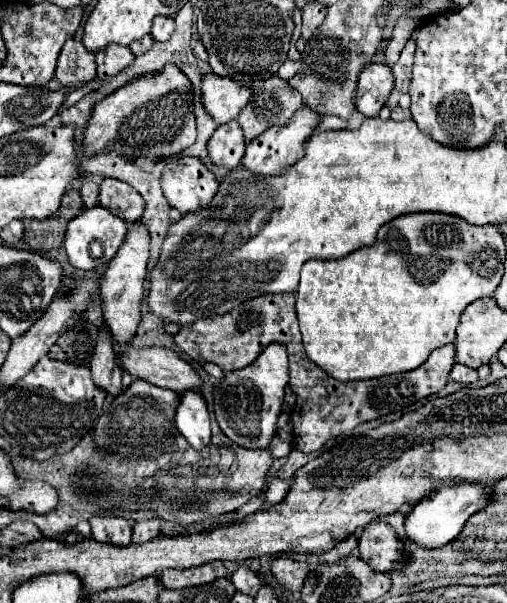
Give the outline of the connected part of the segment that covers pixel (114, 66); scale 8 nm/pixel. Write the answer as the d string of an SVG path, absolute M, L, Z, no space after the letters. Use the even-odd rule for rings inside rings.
M106 46L106 50L96 52L98 78L106 80L106 76L116 76L130 66L130 62L134 62L134 54L128 46Z

